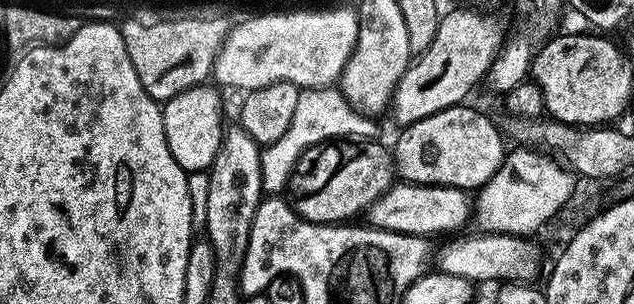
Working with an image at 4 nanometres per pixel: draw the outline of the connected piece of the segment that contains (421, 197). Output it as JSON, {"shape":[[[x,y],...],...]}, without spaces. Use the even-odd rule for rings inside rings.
{"shape":[[[404,181],[396,182],[389,188],[389,192],[383,197],[379,197],[367,212],[368,226],[379,231],[397,231],[401,235],[424,235],[434,237],[433,235],[445,235],[448,231],[457,233],[465,222],[471,219],[471,199],[469,199],[464,190],[460,187],[434,187],[427,183],[407,183]]]}

